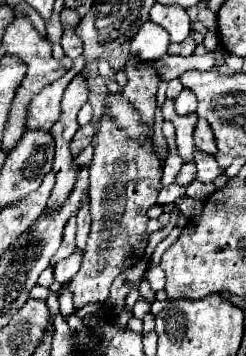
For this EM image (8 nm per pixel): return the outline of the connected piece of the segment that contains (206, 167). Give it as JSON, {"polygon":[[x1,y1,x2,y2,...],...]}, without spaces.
{"polygon":[[199,149,193,153,193,161,197,165,198,180,203,183,214,181,217,175,223,173,223,171,219,171,219,167,215,163,215,157,213,155,207,155,207,153,199,151]]}

